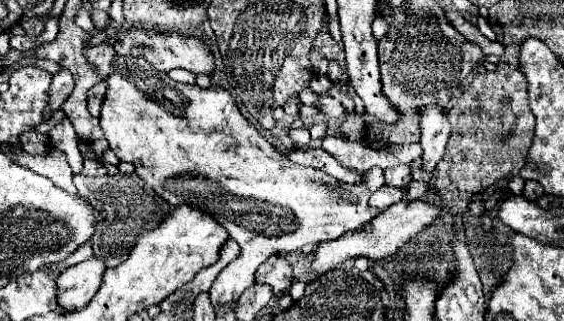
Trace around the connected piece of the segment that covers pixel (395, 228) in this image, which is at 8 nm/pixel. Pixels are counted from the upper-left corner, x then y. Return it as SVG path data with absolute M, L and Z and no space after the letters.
M399 201L391 207L387 207L383 213L379 213L373 221L365 223L361 229L349 231L343 237L335 241L325 241L317 245L317 251L311 261L311 273L323 275L327 271L333 271L337 265L345 263L353 257L367 257L369 261L379 261L389 255L393 255L405 241L413 239L425 225L431 225L439 215L439 209L431 203L423 201Z

